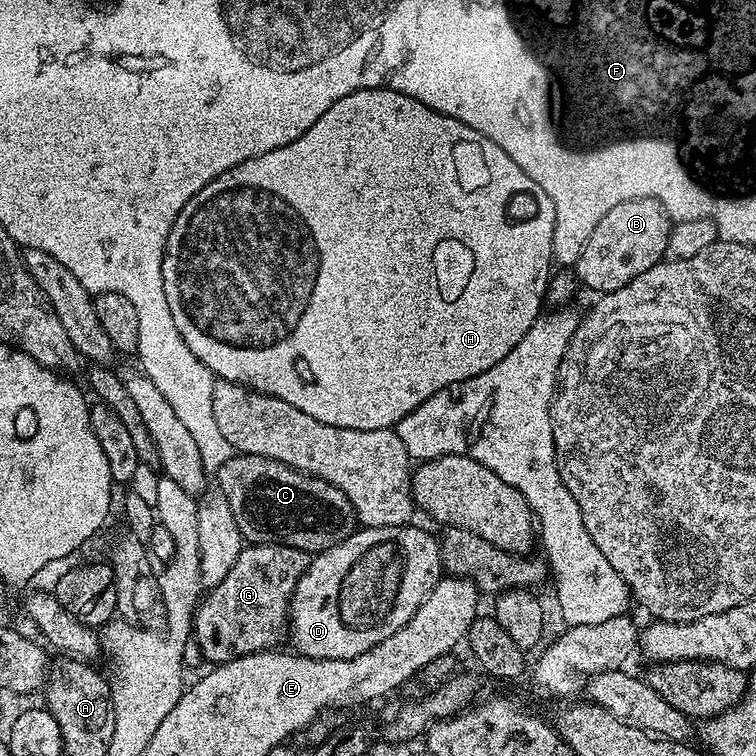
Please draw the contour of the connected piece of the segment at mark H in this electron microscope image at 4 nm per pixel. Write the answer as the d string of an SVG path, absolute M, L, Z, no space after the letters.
M385 87L363 88L357 92L346 94L346 98L338 98L338 102L334 102L334 106L330 106L330 110L326 110L326 114L322 114L322 118L318 118L318 122L314 122L314 126L310 126L310 130L306 130L306 134L294 138L294 142L290 142L278 150L258 154L254 158L226 170L221 176L214 178L214 182L202 186L202 190L198 190L198 194L194 194L194 198L190 198L186 202L186 206L182 206L178 218L170 230L168 241L164 247L162 286L166 286L166 302L170 302L170 315L174 317L174 326L178 326L178 334L182 334L182 342L186 342L186 346L190 346L194 358L198 358L198 362L205 364L211 370L213 377L229 380L235 384L244 384L255 392L265 392L268 396L282 398L286 402L290 402L290 406L298 406L298 410L302 410L302 414L310 414L310 418L318 418L318 422L326 422L326 426L338 426L350 430L382 430L383 428L395 428L396 423L403 416L410 414L418 406L422 406L422 402L426 402L426 398L438 394L438 390L490 370L490 366L502 362L502 358L506 358L506 354L510 354L510 350L514 350L514 346L518 346L518 342L522 342L522 338L528 333L530 326L534 326L534 322L542 314L542 309L546 304L548 282L554 268L552 247L554 246L555 229L554 202L550 202L546 190L542 190L542 186L538 186L538 182L534 182L534 178L530 178L530 174L526 174L522 170L522 166L518 166L518 162L514 162L514 158L510 158L510 154L506 154L506 150L502 150L502 146L498 146L494 142L490 142L490 138L478 134L478 130L470 130L470 126L466 126L446 114L430 110L430 106L426 106L406 94Z

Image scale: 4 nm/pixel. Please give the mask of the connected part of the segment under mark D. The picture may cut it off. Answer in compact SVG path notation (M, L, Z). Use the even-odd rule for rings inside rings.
M415 523L384 524L380 528L357 527L355 532L351 532L342 542L327 548L325 552L315 553L308 561L308 570L301 576L298 586L290 593L290 607L288 610L288 626L290 629L290 644L299 655L308 656L312 660L349 660L358 654L366 654L370 646L378 646L382 638L390 638L394 630L406 626L410 618L422 606L422 602L434 590L434 586L442 579L442 565L440 563L440 542L435 535L431 536L424 528L415 528Z

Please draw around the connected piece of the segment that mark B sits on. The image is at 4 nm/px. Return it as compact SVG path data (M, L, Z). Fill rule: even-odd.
M654 198L618 202L614 210L606 210L590 238L586 238L586 246L582 246L574 265L575 279L579 283L581 280L593 294L613 292L626 286L638 278L638 274L646 274L646 270L665 259L672 225L663 206Z

